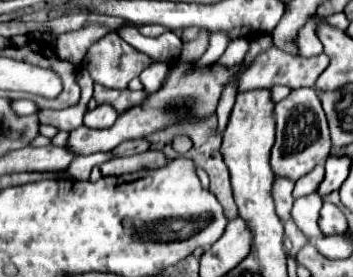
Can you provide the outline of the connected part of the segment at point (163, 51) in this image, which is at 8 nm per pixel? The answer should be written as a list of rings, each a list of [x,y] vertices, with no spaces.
[[[134,26],[120,27],[117,33],[137,50],[149,55],[157,62],[178,58],[182,51],[182,41],[172,31],[157,38],[145,37]]]

